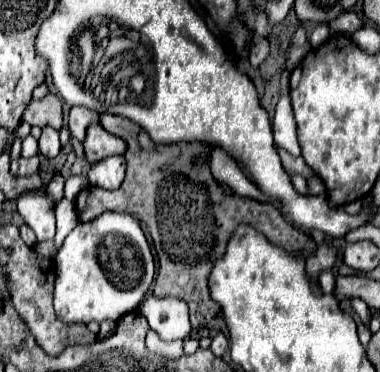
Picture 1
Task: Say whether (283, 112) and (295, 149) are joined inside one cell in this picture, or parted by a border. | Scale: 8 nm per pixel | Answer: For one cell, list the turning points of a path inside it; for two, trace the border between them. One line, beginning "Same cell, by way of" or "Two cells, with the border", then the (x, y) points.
Same cell, by way of (287, 131)

